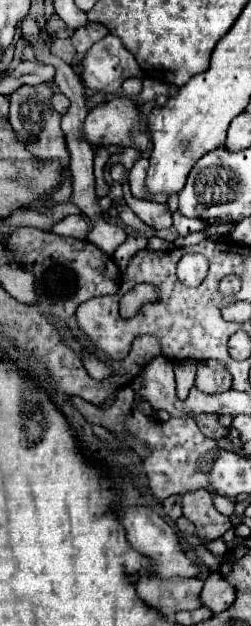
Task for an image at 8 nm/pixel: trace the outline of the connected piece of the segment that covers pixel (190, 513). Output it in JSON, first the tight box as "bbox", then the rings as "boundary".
{"bbox":[181,489,233,545],"boundary":[[[197,489],[181,495],[183,517],[187,517],[195,527],[203,545],[219,539],[225,531],[233,529],[229,517],[223,517],[211,501],[211,495],[205,489]]]}

